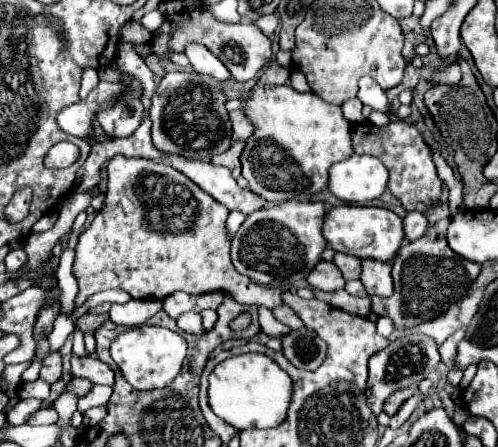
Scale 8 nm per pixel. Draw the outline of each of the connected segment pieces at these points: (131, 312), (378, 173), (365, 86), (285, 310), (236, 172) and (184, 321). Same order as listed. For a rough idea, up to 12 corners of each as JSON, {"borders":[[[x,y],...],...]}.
{"borders":[[[161,300],[111,304],[117,324],[143,324],[161,310]],[[353,154],[329,170],[329,190],[347,204],[377,200],[387,168]],[[369,76],[359,80],[357,98],[377,112],[389,112],[385,92]],[[281,304],[273,310],[279,322],[291,330],[303,328],[301,318],[291,306]],[[245,142],[233,144],[211,162],[229,168],[233,178],[241,176],[241,156]],[[197,312],[181,314],[177,326],[183,332],[201,334],[201,316]]]}

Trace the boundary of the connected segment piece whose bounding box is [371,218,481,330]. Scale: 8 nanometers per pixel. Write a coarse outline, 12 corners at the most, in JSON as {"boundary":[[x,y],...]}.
{"boundary":[[449,218],[401,246],[395,292],[371,312],[395,328],[437,318],[481,266],[445,242]]}

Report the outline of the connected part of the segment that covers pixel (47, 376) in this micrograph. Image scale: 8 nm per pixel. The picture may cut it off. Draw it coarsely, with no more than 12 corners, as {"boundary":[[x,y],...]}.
{"boundary":[[61,354],[43,360],[39,378],[53,384],[61,376]]}

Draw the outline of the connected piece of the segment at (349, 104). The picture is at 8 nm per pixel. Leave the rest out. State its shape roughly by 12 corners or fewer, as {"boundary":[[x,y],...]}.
{"boundary":[[357,98],[341,106],[343,118],[351,124],[365,122]]}

